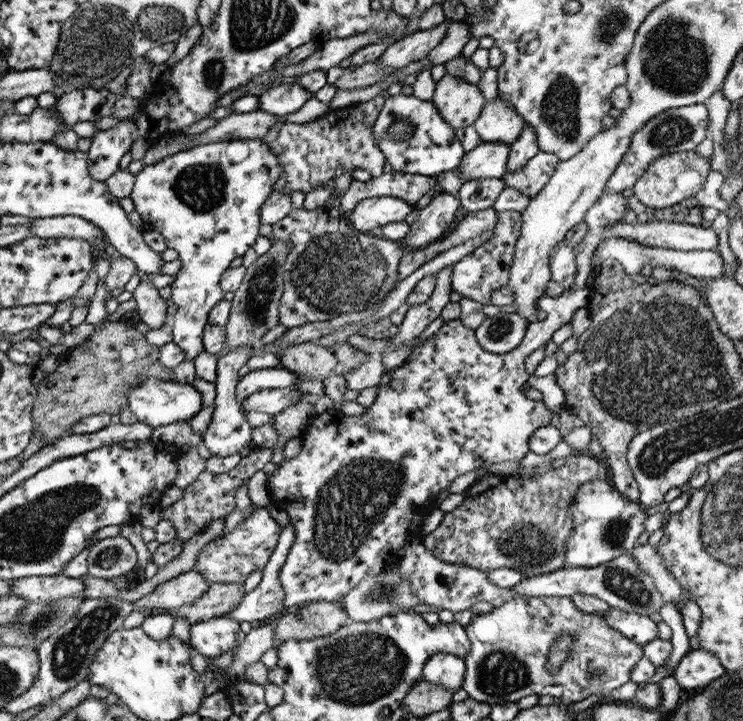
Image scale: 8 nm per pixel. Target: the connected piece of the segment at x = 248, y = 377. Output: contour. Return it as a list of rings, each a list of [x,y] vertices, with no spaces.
[[[263,368],[253,370],[240,377],[235,386],[235,398],[238,404],[249,394],[266,389],[281,389],[298,383],[297,374],[286,369]]]

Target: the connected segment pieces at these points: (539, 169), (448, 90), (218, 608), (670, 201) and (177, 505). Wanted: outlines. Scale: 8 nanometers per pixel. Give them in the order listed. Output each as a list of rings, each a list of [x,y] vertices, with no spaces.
[[[538,150],[519,170],[505,172],[501,176],[502,183],[533,198],[549,180],[559,161],[554,154]]]
[[[445,73],[436,81],[430,102],[451,128],[465,128],[479,116],[485,100],[476,85]]]
[[[212,584],[201,598],[175,608],[173,618],[181,617],[193,624],[208,618],[225,617],[238,606],[244,594],[244,584]]]
[[[681,151],[665,154],[655,160],[643,171],[643,174],[633,183],[632,201],[638,201],[651,209],[661,209],[676,205],[683,199],[693,196],[703,188],[707,172],[709,172],[711,156],[703,158],[695,151]]]
[[[255,448],[252,453],[244,458],[240,458],[237,465],[228,472],[220,474],[212,474],[203,469],[197,478],[183,488],[183,495],[181,499],[170,504],[165,509],[160,509],[160,518],[169,520],[175,529],[175,538],[169,542],[160,544],[156,551],[150,555],[150,561],[155,563],[157,567],[165,566],[167,562],[171,562],[179,552],[181,552],[182,545],[197,532],[203,532],[209,526],[209,523],[216,518],[224,518],[227,514],[233,512],[235,508],[235,491],[242,484],[245,485],[247,480],[261,470],[267,462],[271,460],[273,455],[272,448]]]

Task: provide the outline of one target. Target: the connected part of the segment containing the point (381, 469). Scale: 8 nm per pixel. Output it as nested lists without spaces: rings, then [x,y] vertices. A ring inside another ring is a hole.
[[[583,287],[575,291],[565,289],[563,293],[555,296],[555,298],[541,297],[537,300],[537,309],[545,312],[545,320],[529,323],[525,330],[525,339],[514,350],[506,354],[492,354],[482,350],[474,338],[474,331],[462,326],[459,319],[443,322],[439,330],[409,352],[409,356],[407,356],[402,366],[399,366],[396,370],[385,371],[382,374],[379,378],[379,383],[376,385],[377,395],[375,400],[369,407],[365,408],[365,412],[351,418],[341,412],[330,410],[315,415],[300,434],[302,440],[301,451],[295,458],[289,459],[286,462],[281,461],[278,469],[271,477],[266,478],[266,484],[269,487],[273,503],[280,504],[286,509],[288,522],[290,522],[294,534],[293,542],[280,568],[280,574],[277,576],[277,582],[279,582],[279,586],[281,586],[281,590],[284,593],[282,600],[283,608],[292,610],[315,601],[337,601],[338,598],[347,594],[347,591],[351,590],[355,584],[363,582],[363,578],[377,576],[377,573],[395,563],[402,546],[414,539],[417,528],[421,525],[422,517],[430,508],[430,496],[435,496],[438,492],[447,489],[452,480],[455,480],[457,476],[461,476],[461,474],[465,474],[465,472],[469,472],[474,468],[484,468],[490,464],[501,464],[505,460],[521,460],[527,454],[529,451],[529,436],[536,428],[549,425],[551,414],[554,414],[554,412],[545,408],[542,401],[532,401],[521,392],[521,386],[529,378],[529,375],[524,370],[525,358],[536,349],[539,349],[545,341],[549,341],[555,330],[568,324],[577,310],[587,307],[589,297],[589,287]]]

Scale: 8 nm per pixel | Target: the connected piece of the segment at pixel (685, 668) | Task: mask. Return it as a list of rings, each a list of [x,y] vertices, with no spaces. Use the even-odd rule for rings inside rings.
[[[691,649],[679,659],[672,675],[683,691],[695,693],[725,672],[727,671],[713,653]]]

